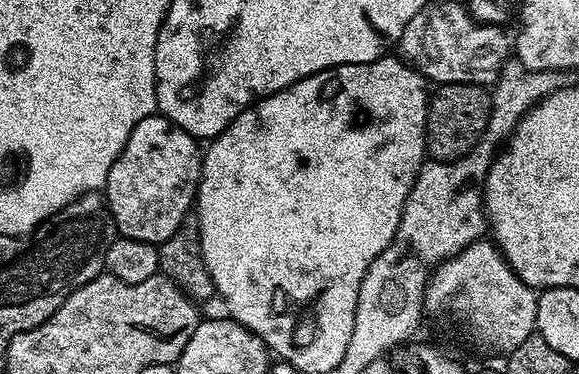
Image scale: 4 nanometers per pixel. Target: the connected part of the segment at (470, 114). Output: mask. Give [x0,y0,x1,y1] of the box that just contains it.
[426,85,490,161]

